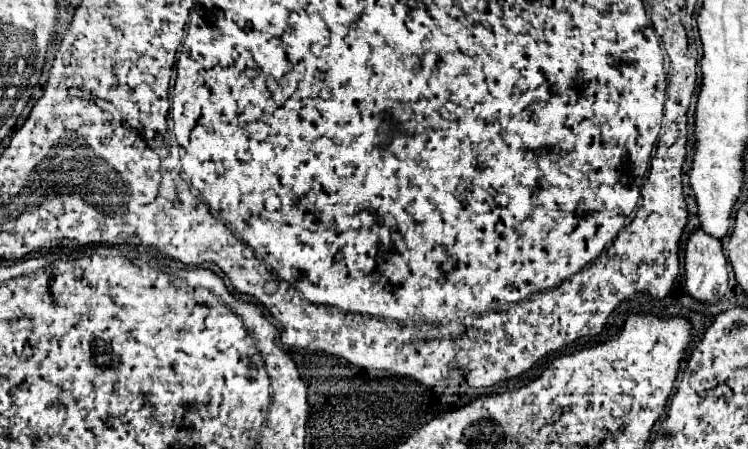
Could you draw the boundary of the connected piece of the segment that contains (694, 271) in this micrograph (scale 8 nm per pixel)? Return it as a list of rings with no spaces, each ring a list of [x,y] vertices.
[[[696,230],[692,232],[686,244],[686,292],[702,302],[702,304],[716,304],[724,298],[728,288],[728,262],[722,252],[722,242],[706,236],[706,232]]]

